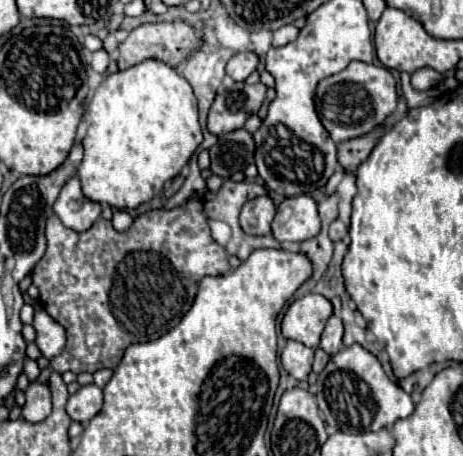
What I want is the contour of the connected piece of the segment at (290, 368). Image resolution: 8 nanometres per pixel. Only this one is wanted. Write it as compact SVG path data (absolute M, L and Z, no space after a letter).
M288 340L286 348L280 354L280 362L282 362L284 370L290 376L294 376L296 380L308 378L308 374L312 370L312 360L314 360L314 350L296 340Z

